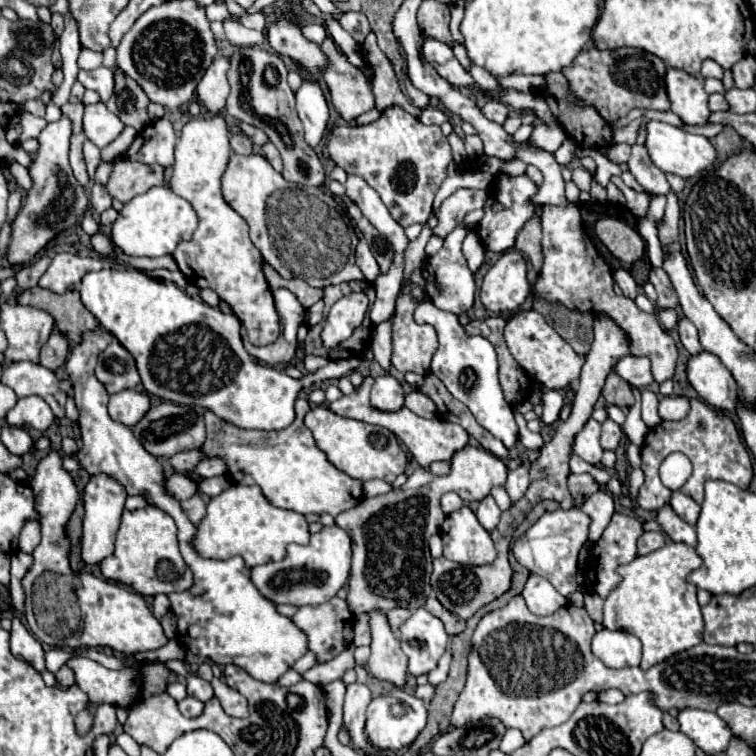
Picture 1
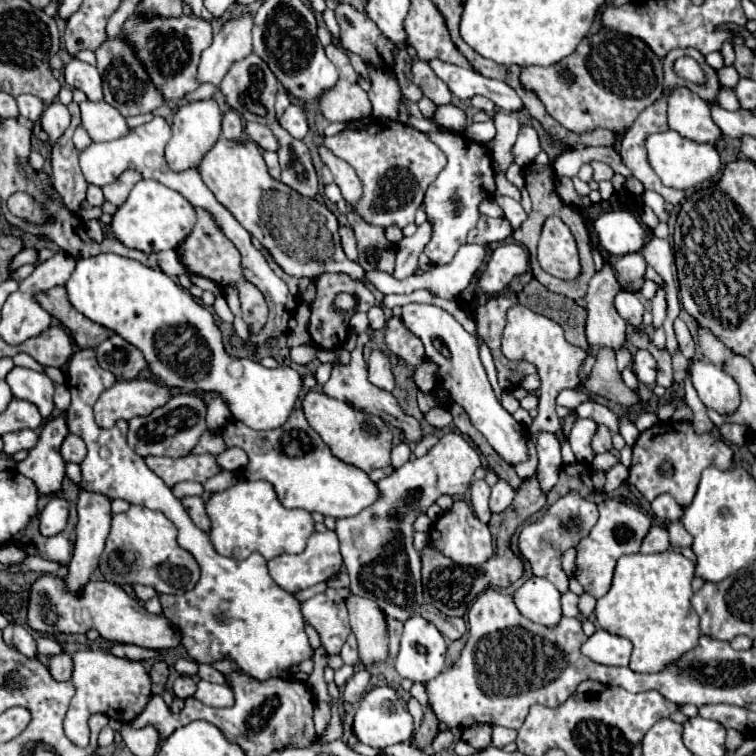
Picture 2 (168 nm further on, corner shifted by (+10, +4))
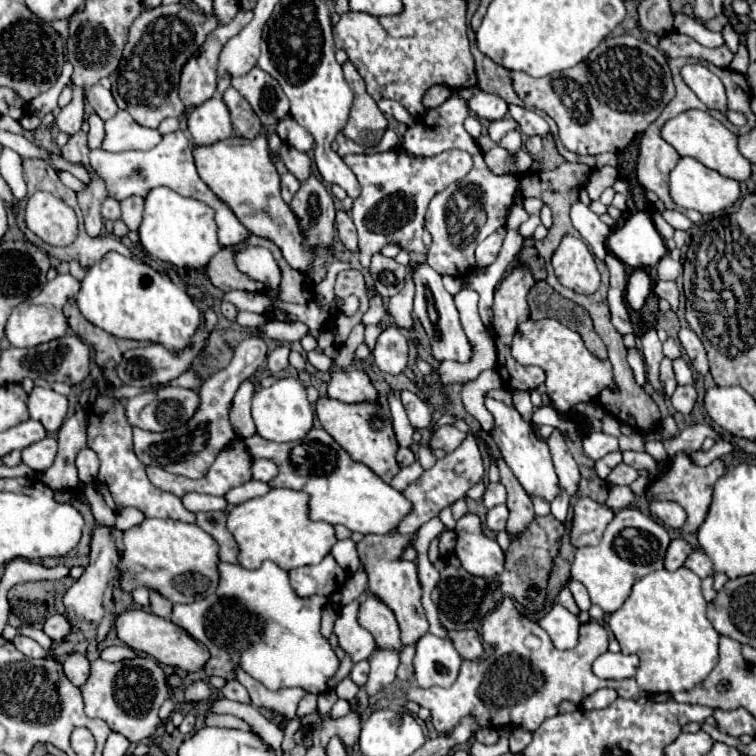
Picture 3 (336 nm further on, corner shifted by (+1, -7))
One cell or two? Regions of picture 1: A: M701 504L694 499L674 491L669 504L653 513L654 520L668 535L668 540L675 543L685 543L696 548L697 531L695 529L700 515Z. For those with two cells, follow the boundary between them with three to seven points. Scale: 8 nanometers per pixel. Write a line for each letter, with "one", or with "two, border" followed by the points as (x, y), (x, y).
A: two, border (669, 503), (669, 506), (679, 516), (694, 526)

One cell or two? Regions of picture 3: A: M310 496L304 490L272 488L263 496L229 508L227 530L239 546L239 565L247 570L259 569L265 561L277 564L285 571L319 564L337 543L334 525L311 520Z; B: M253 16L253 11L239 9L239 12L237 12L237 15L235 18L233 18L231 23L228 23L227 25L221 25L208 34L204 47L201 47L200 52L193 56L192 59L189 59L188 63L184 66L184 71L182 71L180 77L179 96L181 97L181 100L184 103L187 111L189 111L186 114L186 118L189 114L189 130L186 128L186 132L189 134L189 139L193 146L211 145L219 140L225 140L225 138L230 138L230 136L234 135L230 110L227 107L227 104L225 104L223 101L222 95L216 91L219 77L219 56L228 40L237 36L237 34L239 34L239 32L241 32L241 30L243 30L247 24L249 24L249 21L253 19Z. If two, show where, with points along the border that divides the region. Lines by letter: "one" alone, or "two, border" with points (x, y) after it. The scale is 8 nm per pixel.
A: one
B: two, border (217, 93), (202, 102), (188, 110)

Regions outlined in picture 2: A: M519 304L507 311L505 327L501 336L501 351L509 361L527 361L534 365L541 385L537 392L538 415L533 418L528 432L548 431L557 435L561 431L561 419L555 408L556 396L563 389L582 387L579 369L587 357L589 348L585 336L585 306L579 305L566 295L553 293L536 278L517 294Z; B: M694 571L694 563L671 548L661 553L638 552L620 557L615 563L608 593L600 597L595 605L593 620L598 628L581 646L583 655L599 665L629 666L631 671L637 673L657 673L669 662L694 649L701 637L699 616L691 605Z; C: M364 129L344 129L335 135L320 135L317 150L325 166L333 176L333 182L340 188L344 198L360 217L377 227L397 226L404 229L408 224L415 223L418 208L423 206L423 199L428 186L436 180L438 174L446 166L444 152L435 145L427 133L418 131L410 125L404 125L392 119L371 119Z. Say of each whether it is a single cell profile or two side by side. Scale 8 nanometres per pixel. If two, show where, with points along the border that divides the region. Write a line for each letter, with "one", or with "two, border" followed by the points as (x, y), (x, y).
A: two, border (519, 304), (551, 318), (571, 344), (586, 351)
B: two, border (598, 627), (623, 636), (631, 643), (632, 649), (628, 662), (629, 665)
C: two, border (318, 144), (345, 160), (359, 178), (362, 193), (352, 205)

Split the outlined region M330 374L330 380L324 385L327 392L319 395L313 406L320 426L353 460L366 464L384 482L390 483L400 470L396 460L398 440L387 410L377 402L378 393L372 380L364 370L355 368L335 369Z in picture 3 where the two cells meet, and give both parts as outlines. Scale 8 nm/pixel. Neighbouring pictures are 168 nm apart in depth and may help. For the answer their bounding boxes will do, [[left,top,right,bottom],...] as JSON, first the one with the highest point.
[[324,369,378,404],[314,395,400,483]]

